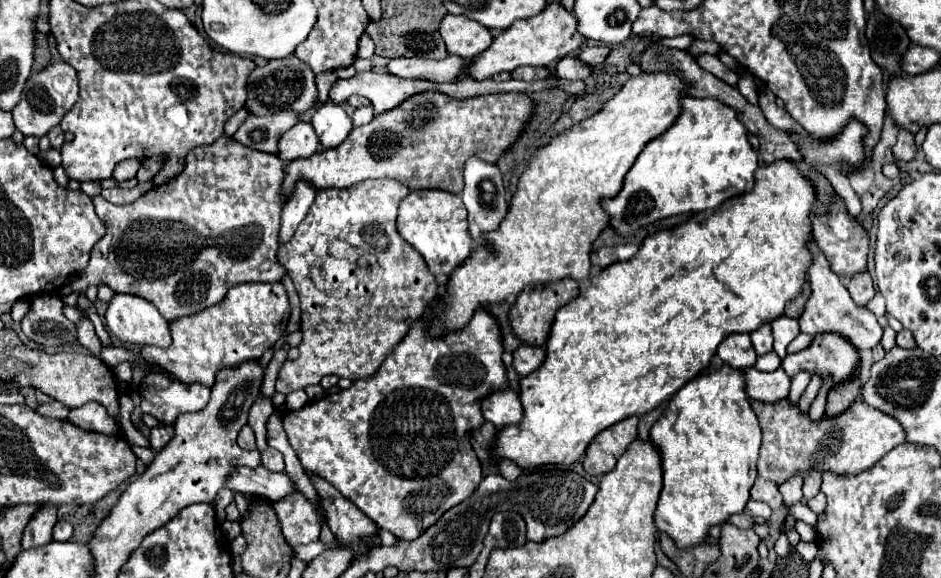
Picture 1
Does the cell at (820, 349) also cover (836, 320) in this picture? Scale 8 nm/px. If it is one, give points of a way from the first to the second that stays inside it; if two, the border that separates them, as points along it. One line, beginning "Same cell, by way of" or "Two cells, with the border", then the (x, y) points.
Two cells, with the border (814, 337), (818, 336), (819, 334), (837, 333), (838, 335), (844, 336), (859, 351)

